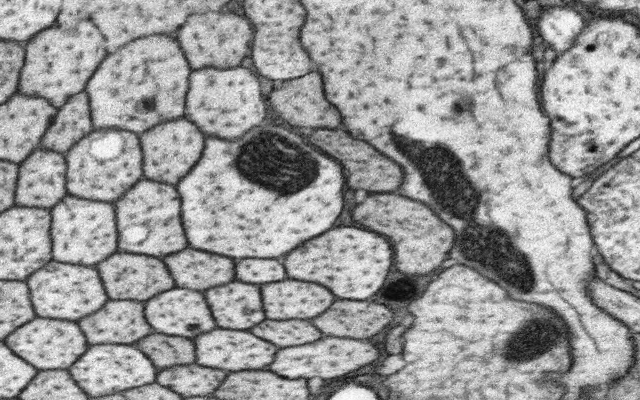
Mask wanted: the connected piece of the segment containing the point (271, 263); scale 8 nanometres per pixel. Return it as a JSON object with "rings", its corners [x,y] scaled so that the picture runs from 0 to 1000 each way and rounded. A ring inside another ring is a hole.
{"rings":[[[389,645],[367,660],[370,685],[367,695],[377,705],[392,710],[417,710],[419,705],[436,705],[445,695],[442,660],[433,650],[408,650],[408,645]]]}

